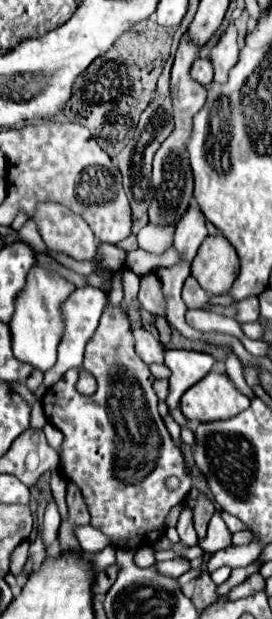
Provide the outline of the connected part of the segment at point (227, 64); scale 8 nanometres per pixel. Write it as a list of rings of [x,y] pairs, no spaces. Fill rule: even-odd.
[[[231,25],[225,35],[221,35],[219,43],[211,49],[211,63],[215,69],[213,83],[227,83],[229,71],[239,61],[239,47],[237,47],[237,31]]]

